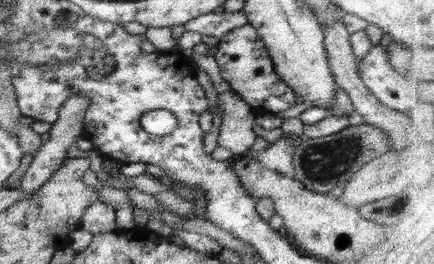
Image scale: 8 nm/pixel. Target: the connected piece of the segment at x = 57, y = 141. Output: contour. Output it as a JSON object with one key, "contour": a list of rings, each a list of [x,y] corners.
{"contour":[[[77,94],[77,96],[68,98],[63,103],[63,106],[61,106],[59,110],[59,119],[53,122],[53,127],[48,132],[50,139],[48,139],[45,144],[43,144],[43,147],[34,155],[31,166],[27,168],[27,171],[23,174],[23,178],[21,178],[18,184],[18,188],[23,195],[37,191],[53,176],[53,173],[64,165],[64,162],[68,159],[67,149],[71,144],[76,142],[77,137],[83,135],[83,117],[85,117],[85,111],[87,111],[89,103],[91,103],[89,102],[89,98],[83,94]]]}

